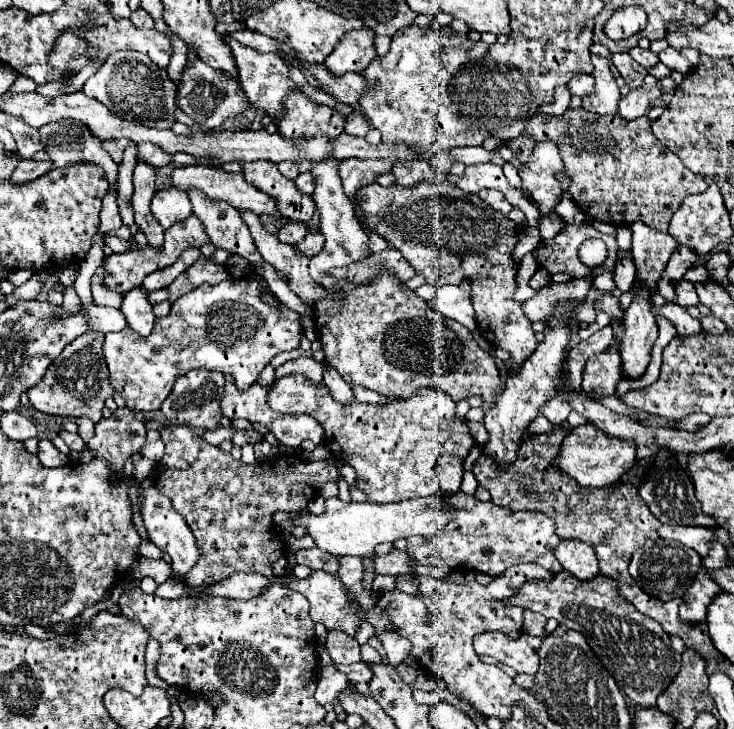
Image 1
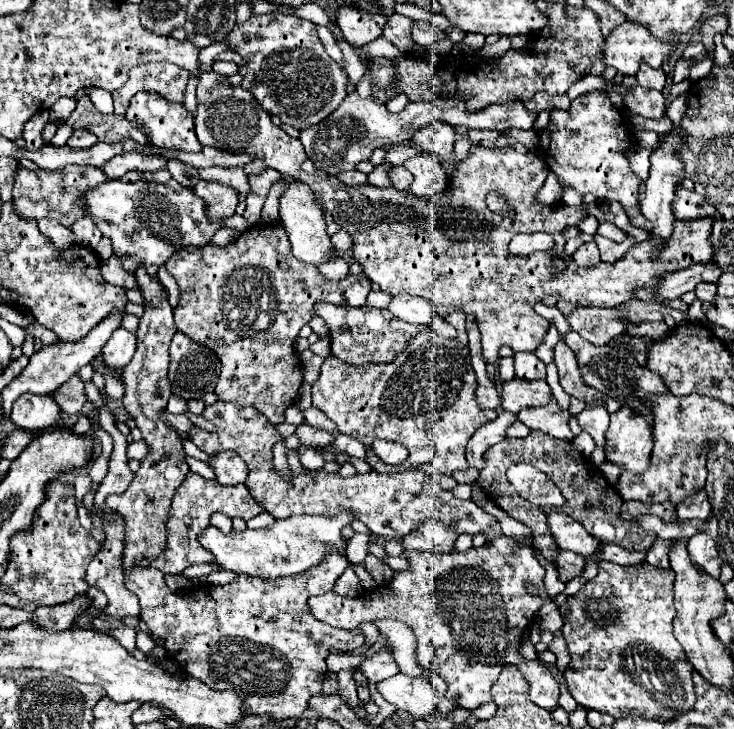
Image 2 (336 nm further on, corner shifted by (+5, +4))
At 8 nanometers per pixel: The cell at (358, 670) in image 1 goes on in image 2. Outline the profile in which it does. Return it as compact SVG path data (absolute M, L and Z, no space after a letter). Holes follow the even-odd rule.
M380 650L380 654L372 656L372 658L366 658L362 664L360 664L360 670L362 674L372 682L380 682L380 680L386 680L394 674L398 674L398 664L394 662L394 658L390 656L388 650Z

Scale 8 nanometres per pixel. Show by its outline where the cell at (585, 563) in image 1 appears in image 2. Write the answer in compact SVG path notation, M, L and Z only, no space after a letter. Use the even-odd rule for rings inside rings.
M550 512L548 514L548 526L550 526L550 532L552 532L560 550L570 550L570 552L576 552L576 554L588 558L600 546L600 542L594 536L590 536L582 528L580 522L572 520L566 514Z

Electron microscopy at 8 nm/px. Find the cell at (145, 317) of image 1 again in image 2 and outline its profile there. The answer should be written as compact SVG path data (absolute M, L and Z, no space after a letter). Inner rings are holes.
M120 326L110 336L110 340L106 342L106 346L102 350L104 364L114 366L114 368L124 368L132 360L134 352L136 352L136 336Z

